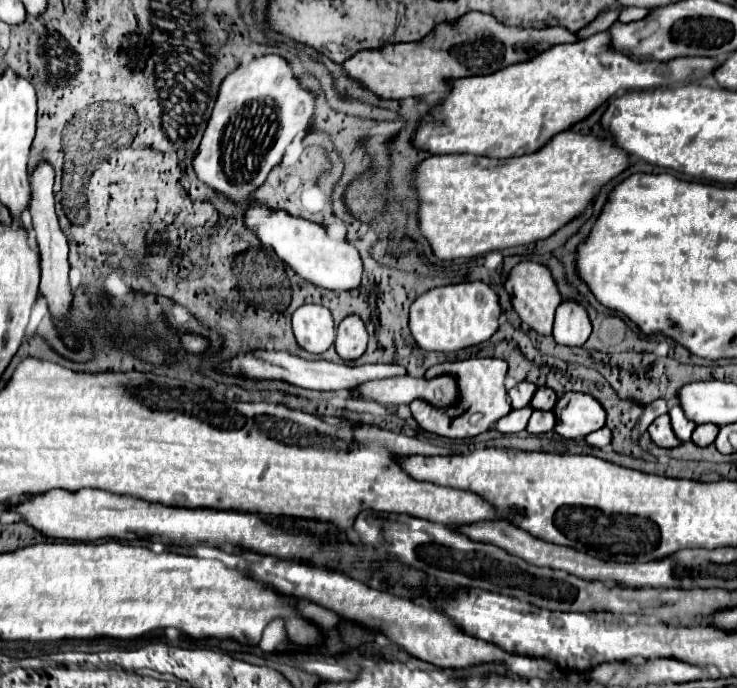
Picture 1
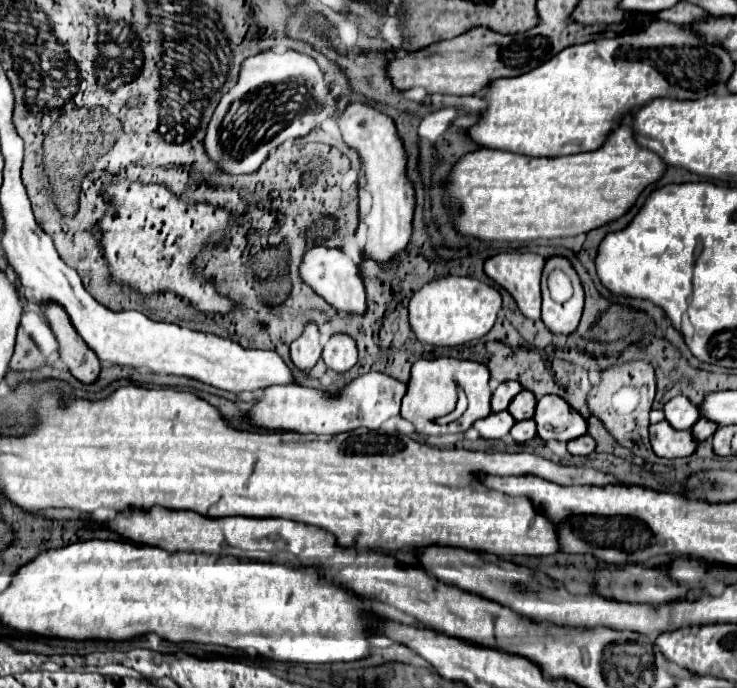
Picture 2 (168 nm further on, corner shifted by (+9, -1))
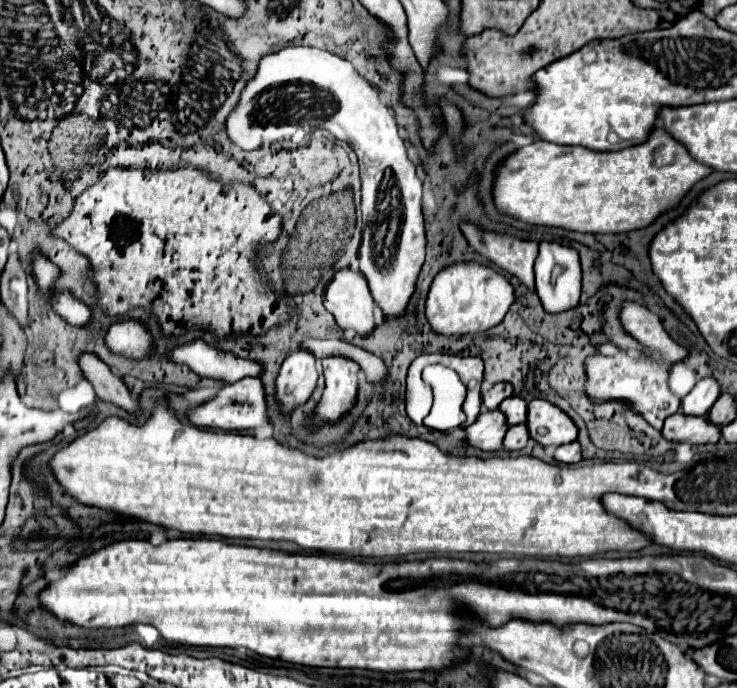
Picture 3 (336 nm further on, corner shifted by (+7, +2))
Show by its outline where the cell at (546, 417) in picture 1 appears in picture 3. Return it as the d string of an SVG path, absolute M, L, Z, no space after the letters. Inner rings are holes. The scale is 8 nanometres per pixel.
M512 425L504 437L504 447L508 451L518 451L526 447L526 441L530 439L528 427L526 425Z

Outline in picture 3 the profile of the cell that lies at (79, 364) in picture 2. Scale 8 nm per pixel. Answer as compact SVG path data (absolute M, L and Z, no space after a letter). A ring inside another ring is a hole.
M80 353L78 365L82 375L92 383L98 399L114 403L126 411L136 411L136 401L130 397L130 391L120 377L112 375L110 367L94 353Z

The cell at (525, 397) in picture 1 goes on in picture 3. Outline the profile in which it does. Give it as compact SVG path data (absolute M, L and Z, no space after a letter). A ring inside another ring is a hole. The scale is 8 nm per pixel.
M496 383L490 391L486 391L486 393L482 395L486 409L498 409L500 403L502 403L506 397L512 395L512 391L514 391L514 389L512 389L512 383Z

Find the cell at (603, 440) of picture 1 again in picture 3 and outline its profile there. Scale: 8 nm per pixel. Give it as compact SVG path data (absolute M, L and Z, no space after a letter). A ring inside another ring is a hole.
M572 441L572 443L560 445L560 447L554 451L554 459L556 459L556 461L562 461L562 463L568 463L568 465L582 461L580 443L578 443L578 441Z

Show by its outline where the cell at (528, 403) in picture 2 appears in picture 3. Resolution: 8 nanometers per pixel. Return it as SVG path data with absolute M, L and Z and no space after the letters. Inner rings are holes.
M512 395L508 397L502 405L500 411L506 415L508 425L518 425L518 423L526 423L526 415L528 415L528 405L522 397Z

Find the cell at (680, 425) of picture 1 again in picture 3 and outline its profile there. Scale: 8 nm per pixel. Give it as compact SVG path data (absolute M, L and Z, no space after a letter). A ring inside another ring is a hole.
M702 379L694 385L694 389L686 397L682 397L680 413L688 417L702 417L710 411L718 395L720 395L720 385L714 379Z

